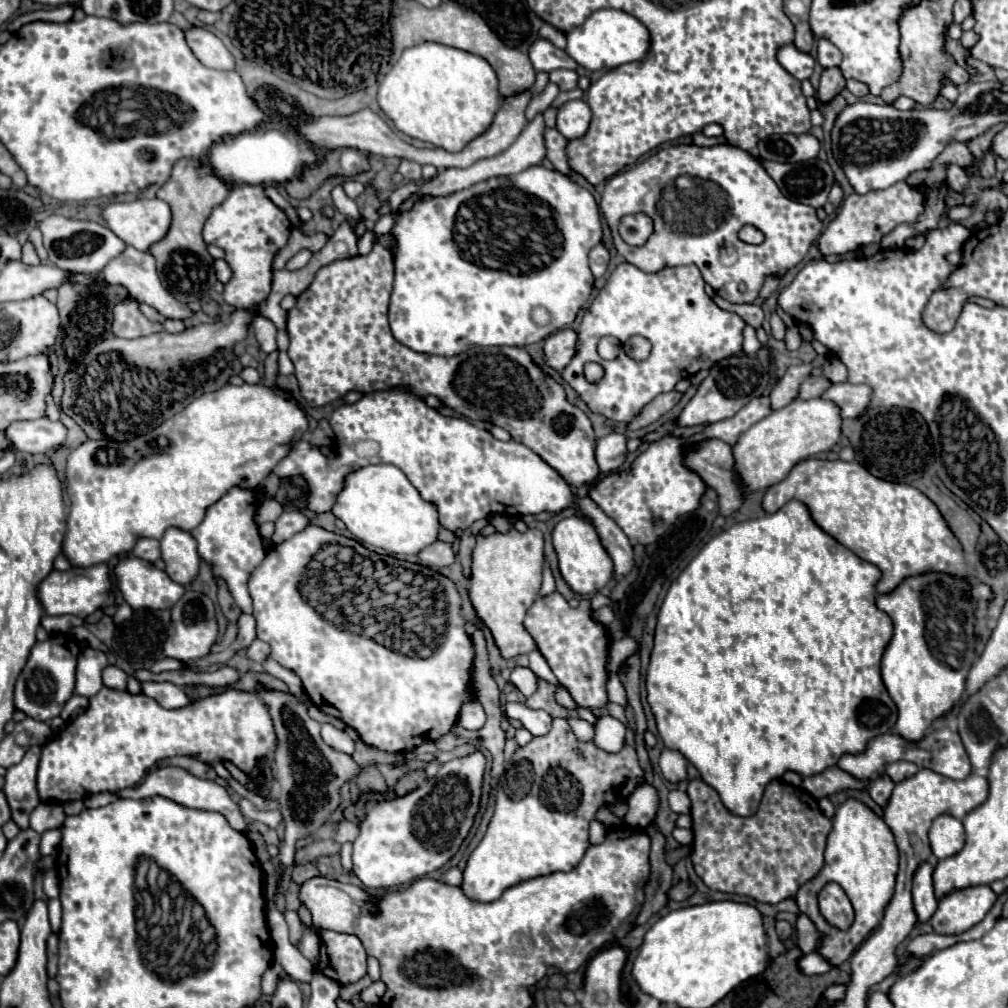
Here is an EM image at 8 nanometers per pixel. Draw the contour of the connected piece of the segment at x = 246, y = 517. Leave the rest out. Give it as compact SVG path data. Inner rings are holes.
M236 485L232 487L232 491L222 495L216 503L212 503L202 523L190 531L192 537L198 541L200 557L210 565L214 579L222 579L226 583L232 599L242 609L242 613L252 613L252 599L248 595L246 583L254 567L258 567L266 557L262 537L254 521L258 505L260 505L260 499L254 489Z

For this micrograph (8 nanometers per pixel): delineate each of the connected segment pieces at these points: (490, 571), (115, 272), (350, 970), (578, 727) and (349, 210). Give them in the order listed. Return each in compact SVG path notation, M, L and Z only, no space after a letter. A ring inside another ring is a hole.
M512 527L506 533L496 531L488 537L476 537L476 547L472 553L470 599L478 617L490 627L496 645L506 659L536 649L532 635L528 635L524 629L524 615L538 597L542 585L542 563L544 537L540 529L528 529L520 533Z
M126 247L126 251L124 251L120 257L112 259L112 261L104 267L102 275L104 275L104 279L106 279L110 285L122 285L122 287L126 287L128 293L130 293L136 301L154 307L154 309L156 309L160 315L164 315L166 319L180 319L180 321L184 321L184 319L190 319L190 317L194 315L184 303L180 303L174 295L170 295L170 293L164 289L160 277L156 277L156 261L154 261L154 257L152 257L150 253L142 253L142 251L134 249L134 247Z
M320 929L320 959L316 971L340 985L356 983L366 975L364 945L356 935Z
M578 717L568 719L568 723L570 723L574 735L576 735L580 741L592 741L592 737L594 737L594 727L592 727L590 723L586 723L586 721L578 719Z
M336 187L336 189L334 189L334 205L336 205L336 209L338 209L340 213L344 213L346 221L350 221L350 223L354 225L356 237L360 239L360 237L366 233L366 227L364 227L364 223L360 221L358 205L356 205L352 199L348 199L348 195L344 193L342 187Z

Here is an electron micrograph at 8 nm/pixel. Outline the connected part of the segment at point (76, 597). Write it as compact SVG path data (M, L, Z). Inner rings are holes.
M106 563L92 565L88 569L68 569L68 571L52 571L38 587L38 597L44 605L46 615L76 615L86 619L96 609L110 607L114 603L110 569Z

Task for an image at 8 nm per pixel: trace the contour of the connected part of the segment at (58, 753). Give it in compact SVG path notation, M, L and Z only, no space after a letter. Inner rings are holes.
M102 687L92 699L90 707L80 713L74 721L64 725L64 729L42 747L42 757L38 765L38 795L40 801L76 801L84 799L88 793L110 791L116 793L124 787L134 787L160 759L174 755L192 755L204 763L220 763L224 759L232 761L238 769L250 771L258 759L274 753L276 749L276 733L272 727L272 719L268 715L266 705L256 697L256 693L244 693L236 689L228 689L220 695L212 695L204 701L196 701L184 709L168 711L160 707L154 699L144 693L132 695L128 691L114 691Z

